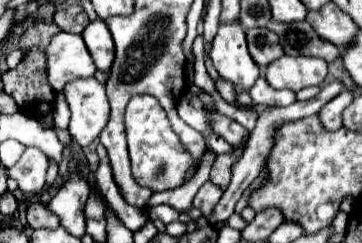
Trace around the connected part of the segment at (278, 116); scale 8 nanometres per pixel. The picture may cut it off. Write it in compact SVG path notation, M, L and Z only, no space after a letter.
M331 81L331 83L327 83L325 87L321 87L321 91L317 93L317 97L313 97L313 99L309 99L309 101L295 101L295 103L289 105L289 107L275 107L275 109L271 109L271 111L261 113L259 119L257 119L257 125L255 125L255 129L253 129L253 133L251 133L251 137L249 137L249 141L247 141L245 153L243 153L241 159L233 165L231 185L229 185L229 189L223 193L223 197L219 199L219 203L215 205L213 213L207 217L207 223L209 223L209 225L219 225L219 223L223 223L223 221L229 219L229 215L233 213L233 209L235 209L237 201L241 199L243 191L245 191L245 189L255 181L255 177L259 175L265 157L267 157L267 153L271 151L273 135L275 135L275 127L277 127L277 125L281 125L281 123L285 123L285 121L297 121L297 119L303 119L303 117L309 117L309 115L317 115L319 109L321 109L325 103L329 103L335 95L339 95L343 89L345 89L345 85L343 85L341 81Z

